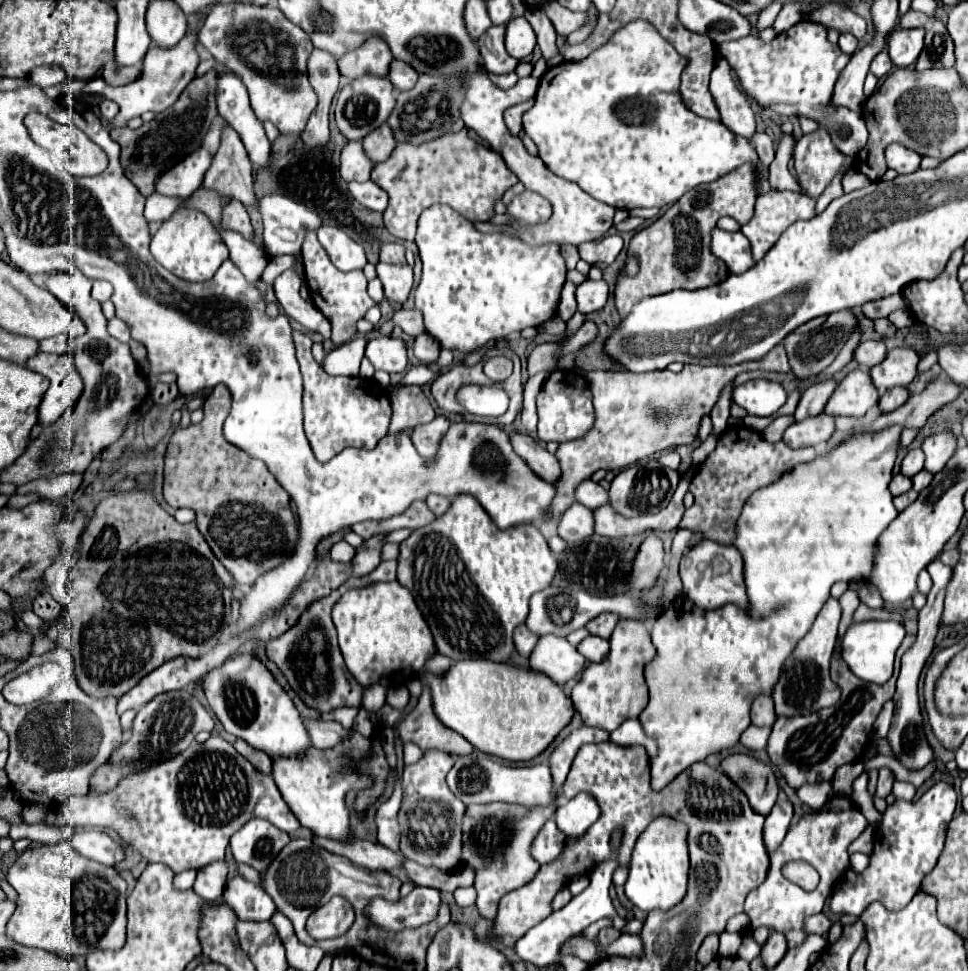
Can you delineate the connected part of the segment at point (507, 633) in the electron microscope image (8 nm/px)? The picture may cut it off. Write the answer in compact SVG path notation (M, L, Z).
M471 495L455 497L445 515L437 517L431 525L415 529L413 535L399 545L399 551L397 581L411 589L433 633L437 651L453 661L481 657L507 663L515 651L513 629L525 623L531 595L549 587L557 573L557 557L535 525L517 525L501 531Z

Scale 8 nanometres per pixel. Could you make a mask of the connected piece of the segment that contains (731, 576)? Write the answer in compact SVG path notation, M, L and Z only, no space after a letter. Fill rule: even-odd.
M701 541L689 553L683 555L679 565L683 581L683 595L693 599L701 609L719 609L727 603L747 605L747 593L743 583L743 559L733 545L717 545L715 541Z

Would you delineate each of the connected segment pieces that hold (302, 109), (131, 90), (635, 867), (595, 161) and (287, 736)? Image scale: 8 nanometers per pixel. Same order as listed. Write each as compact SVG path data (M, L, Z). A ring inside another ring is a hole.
M211 5L207 19L199 29L199 43L215 57L217 63L241 77L249 91L251 109L261 123L271 121L283 133L305 129L309 113L317 105L317 95L307 81L311 41L309 35L301 27L293 25L275 5Z
M187 33L185 39L181 43L177 43L171 49L159 49L159 47L151 47L147 53L147 59L143 61L143 75L123 87L111 87L103 81L103 77L95 77L91 81L85 83L85 93L101 93L107 99L115 101L119 105L119 117L113 119L111 127L115 125L125 125L131 117L139 117L145 111L153 111L153 113L161 113L167 107L171 107L177 97L181 95L181 91L187 87L187 83L195 77L195 69L199 63L199 55L195 49L195 33Z
M659 817L637 839L629 865L629 877L625 883L625 895L641 911L673 909L687 895L689 853L685 835L687 827L683 823L669 817Z
M633 21L625 27L621 27L607 45L599 47L597 51L593 51L589 57L581 59L581 61L563 61L551 69L545 71L545 75L539 81L539 89L535 95L535 105L523 115L523 131L533 139L533 143L539 149L539 157L541 161L545 161L547 169L553 171L557 177L563 177L567 181L577 183L579 187L583 187L583 191L587 191L589 195L593 195L597 201L603 201L615 209L635 209L635 207L665 207L669 203L675 203L679 197L683 197L689 189L701 185L701 183L711 183L713 179L729 173L731 169L735 169L737 165L743 163L753 163L757 169L757 175L761 173L761 179L767 179L769 169L761 165L757 153L753 153L753 145L749 139L739 137L735 133L731 133L721 121L709 121L703 117L693 115L683 103L681 103L681 95L679 95L679 75L681 75L681 55L675 53L673 45L667 43L657 29L653 29L653 25L649 25L647 21Z
M239 655L223 663L221 667L209 673L203 687L209 705L217 719L223 723L225 731L247 741L255 749L269 753L269 757L275 759L301 755L311 747L309 733L293 701L273 679L273 675L265 669L265 665L255 657Z

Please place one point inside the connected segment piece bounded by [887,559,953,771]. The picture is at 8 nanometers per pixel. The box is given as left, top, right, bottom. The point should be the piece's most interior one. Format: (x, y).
(906, 736)

